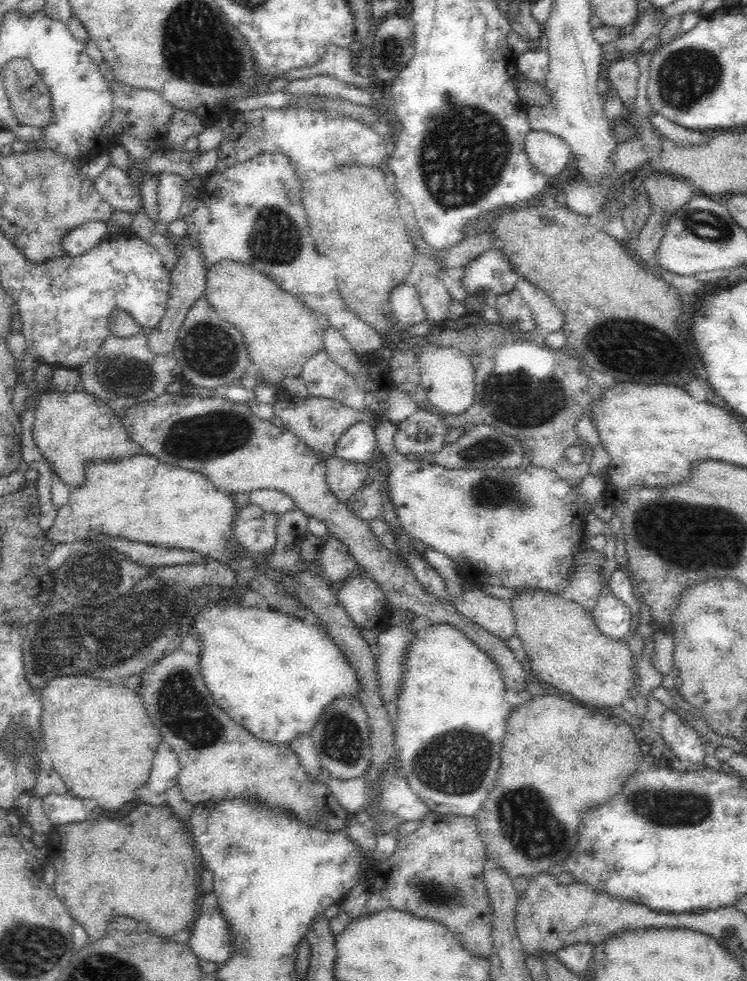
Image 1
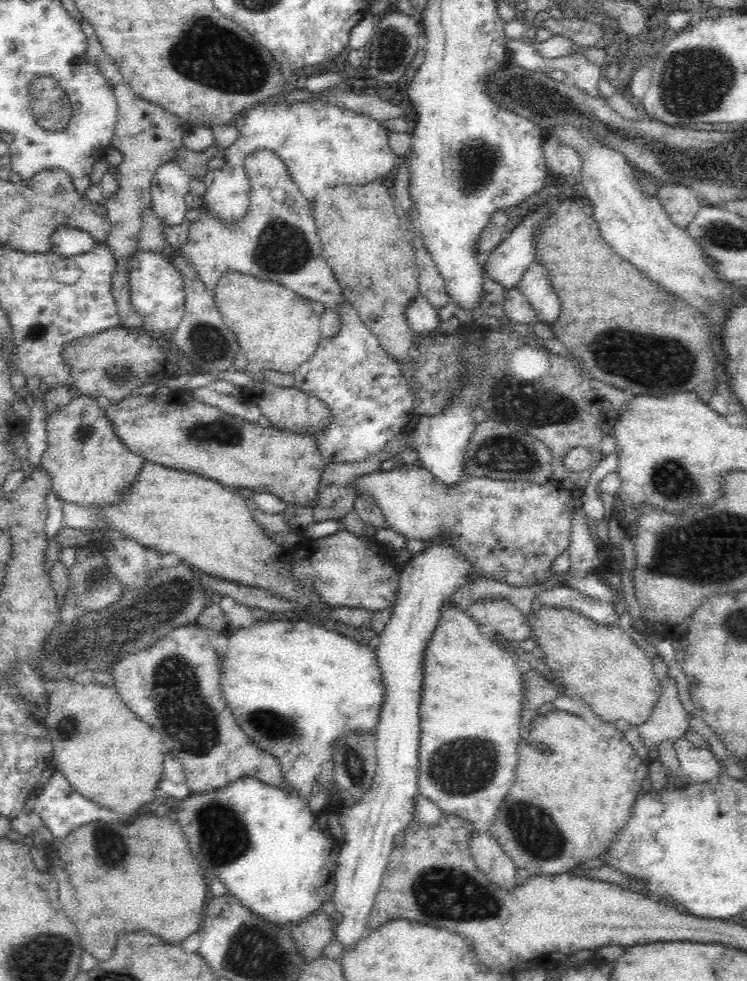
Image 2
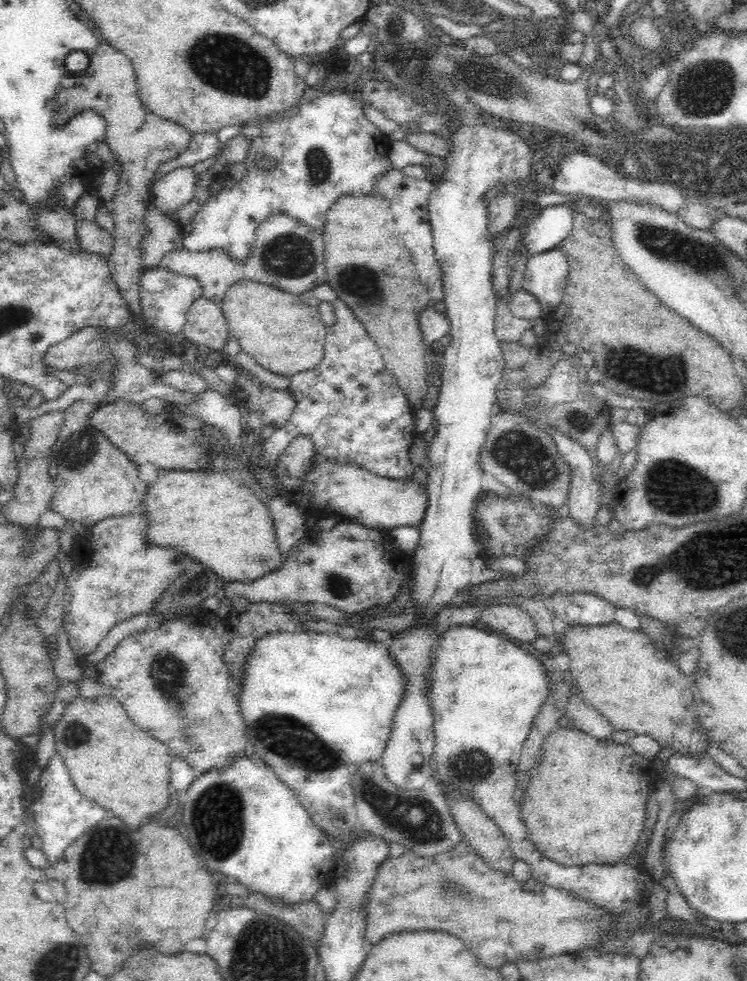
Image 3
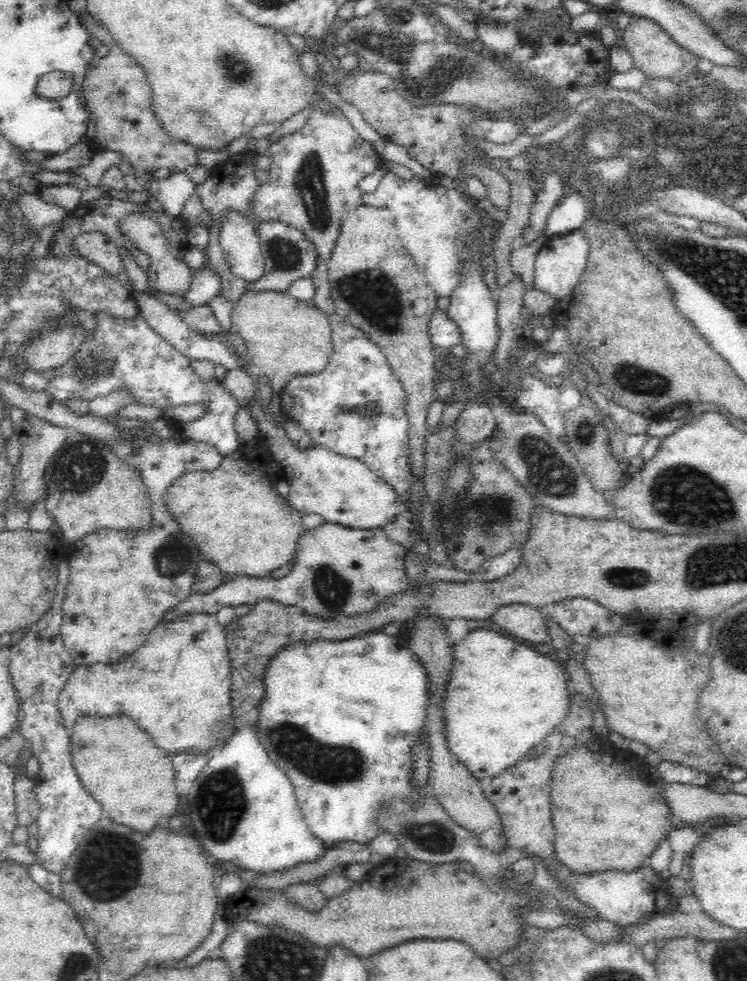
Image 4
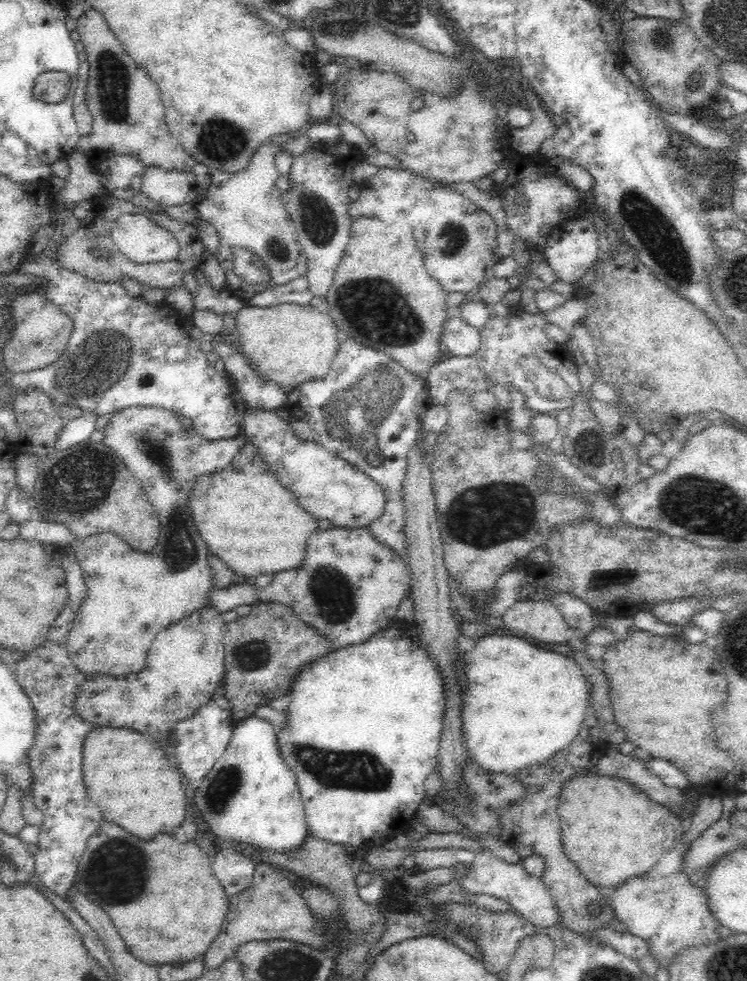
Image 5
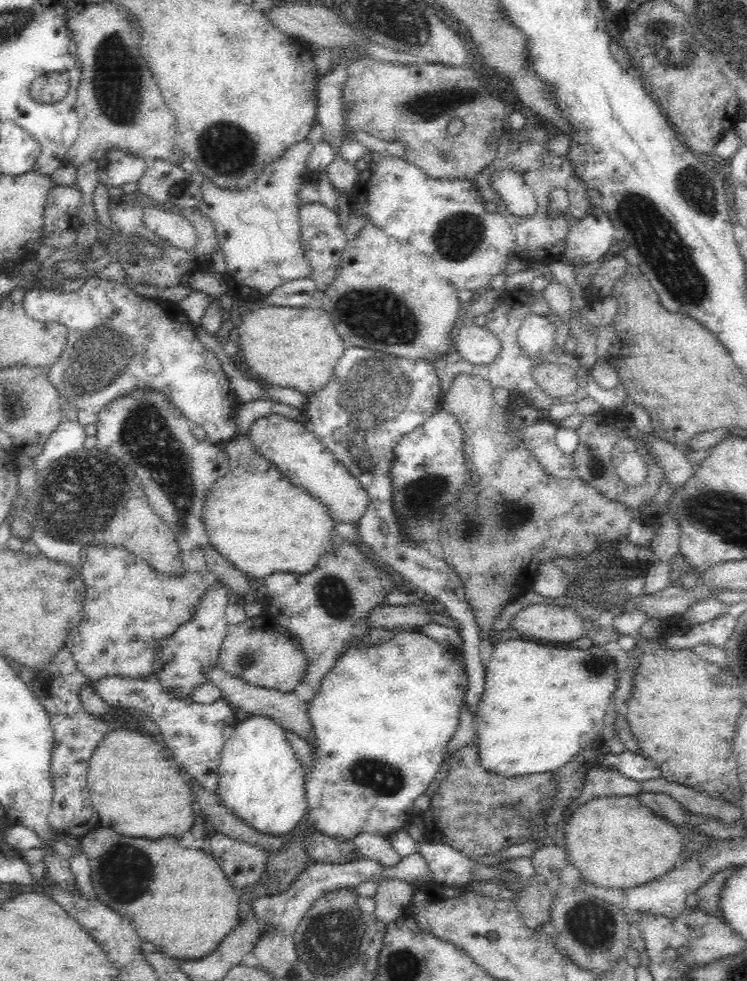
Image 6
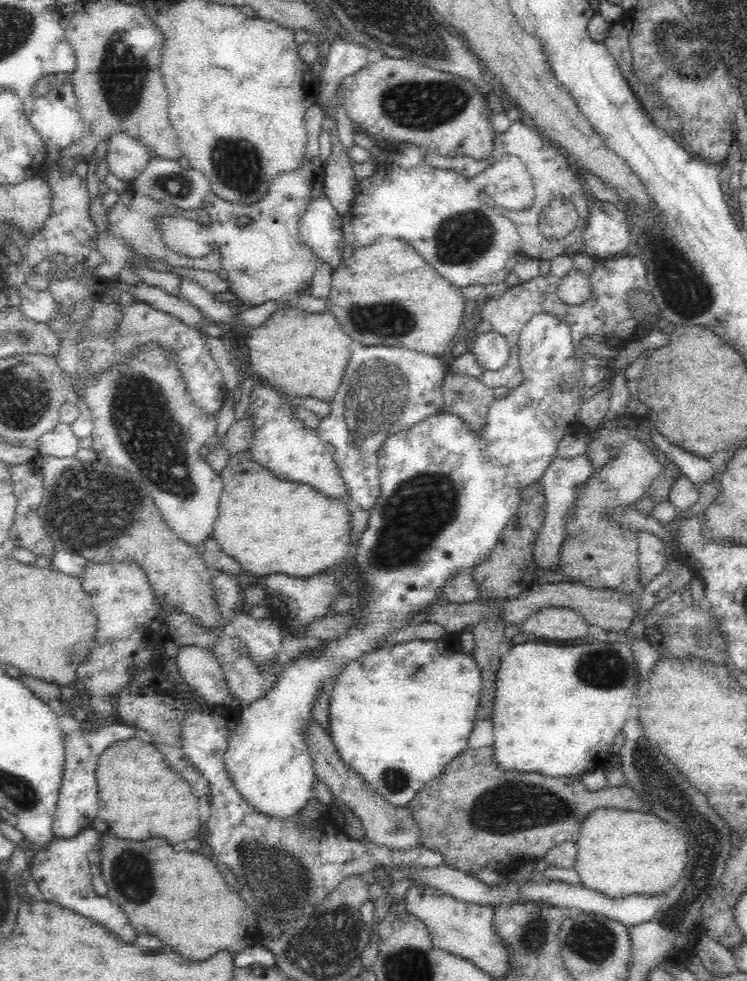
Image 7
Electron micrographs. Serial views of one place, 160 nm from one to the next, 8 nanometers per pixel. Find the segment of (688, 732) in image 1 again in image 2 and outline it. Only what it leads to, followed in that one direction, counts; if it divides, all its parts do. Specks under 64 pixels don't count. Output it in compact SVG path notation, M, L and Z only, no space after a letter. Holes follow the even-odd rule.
M683 737L674 740L677 759L683 780L690 783L707 783L724 773L724 767L708 747L694 747Z

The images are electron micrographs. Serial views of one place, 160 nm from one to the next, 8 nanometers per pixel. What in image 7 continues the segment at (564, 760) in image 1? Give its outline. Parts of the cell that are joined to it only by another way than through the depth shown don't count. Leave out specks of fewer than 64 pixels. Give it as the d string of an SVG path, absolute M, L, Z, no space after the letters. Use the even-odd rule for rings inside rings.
M597 808L583 820L577 837L574 868L582 885L608 898L665 897L688 864L688 842L682 831L650 812Z

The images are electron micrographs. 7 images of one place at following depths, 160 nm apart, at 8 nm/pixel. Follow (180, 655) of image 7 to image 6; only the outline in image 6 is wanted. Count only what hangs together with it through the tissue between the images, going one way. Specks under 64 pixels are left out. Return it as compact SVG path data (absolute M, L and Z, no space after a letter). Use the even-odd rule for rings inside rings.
M212 664L204 670L206 682L211 682L220 691L220 699L228 702L232 708L236 708L234 712L242 711L250 715L262 714L275 720L285 730L295 733L297 736L305 740L312 748L315 747L313 740L313 728L309 719L308 705L304 700L298 699L293 692L280 692L274 689L267 689L248 684L238 677L229 675L218 664Z

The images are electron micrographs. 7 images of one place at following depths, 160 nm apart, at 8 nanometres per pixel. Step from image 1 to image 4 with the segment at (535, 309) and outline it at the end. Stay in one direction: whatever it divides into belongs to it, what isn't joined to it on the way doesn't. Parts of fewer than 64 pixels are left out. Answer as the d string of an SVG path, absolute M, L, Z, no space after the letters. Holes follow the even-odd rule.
M576 228L568 234L554 234L547 237L534 261L533 287L558 300L570 296L587 267L589 252L590 243L581 228Z

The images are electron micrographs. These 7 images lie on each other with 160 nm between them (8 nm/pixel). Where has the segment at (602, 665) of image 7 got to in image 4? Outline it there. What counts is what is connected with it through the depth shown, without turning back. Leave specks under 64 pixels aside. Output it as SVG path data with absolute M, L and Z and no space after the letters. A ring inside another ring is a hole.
M492 630L467 632L466 638L453 643L453 665L444 697L447 745L481 783L522 760L568 716L572 693L564 677L565 668L559 663L530 645Z

